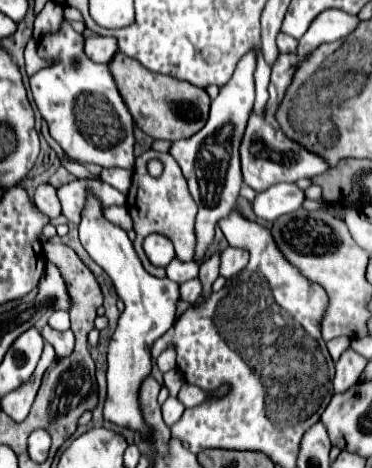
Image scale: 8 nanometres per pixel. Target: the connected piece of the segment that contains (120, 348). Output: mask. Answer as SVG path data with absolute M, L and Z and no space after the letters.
M87 199L85 209L81 213L79 223L79 239L89 257L111 277L113 287L117 291L117 297L125 303L125 309L119 317L117 329L109 341L109 369L107 369L107 401L105 401L105 419L109 419L115 425L131 427L133 431L141 431L147 439L151 439L149 427L145 425L139 409L137 391L141 381L151 373L151 345L155 339L159 339L173 323L179 303L179 283L171 279L157 279L149 275L129 237L127 231L121 227L109 223L103 213L101 205L95 199Z

